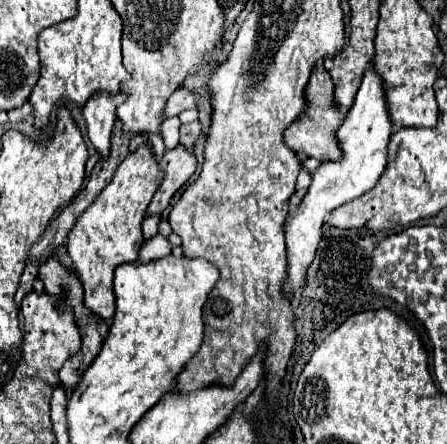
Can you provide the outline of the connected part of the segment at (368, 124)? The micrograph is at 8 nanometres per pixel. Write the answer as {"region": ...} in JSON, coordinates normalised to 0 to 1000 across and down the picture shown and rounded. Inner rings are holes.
{"region":[[[826,146],[812,187],[794,214],[794,227],[785,245],[776,250],[763,286],[749,295],[754,327],[763,336],[758,363],[723,363],[709,381],[691,385],[696,417],[687,426],[687,439],[669,457],[669,466],[642,484],[638,493],[638,547],[642,547],[642,624],[633,633],[633,655],[647,664],[647,673],[660,669],[660,655],[682,642],[687,633],[687,606],[705,583],[709,552],[718,543],[718,507],[736,489],[736,480],[799,444],[808,444],[817,430],[826,430],[843,403],[861,385],[866,367],[866,327],[875,309],[870,259],[861,214],[857,214],[852,178],[834,164],[834,151]]]}

